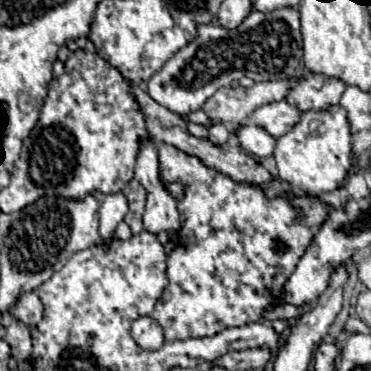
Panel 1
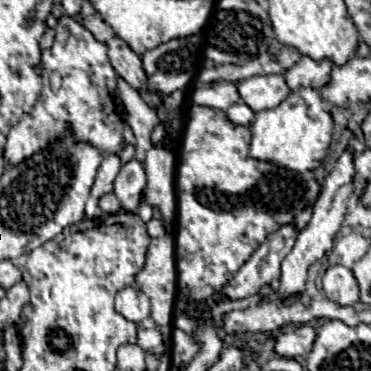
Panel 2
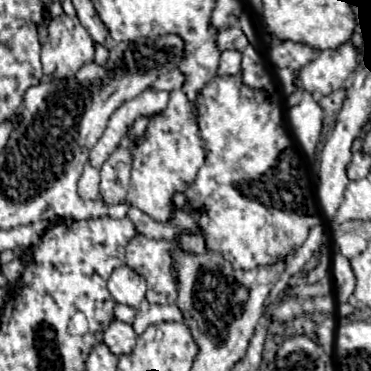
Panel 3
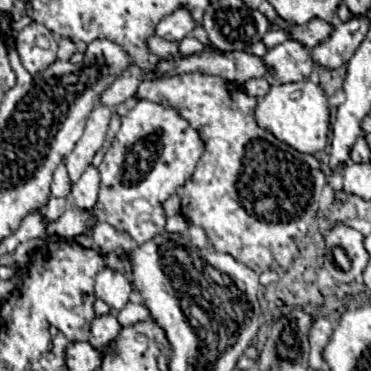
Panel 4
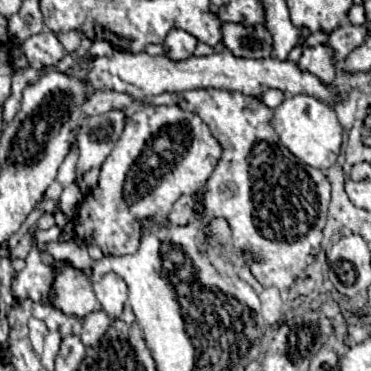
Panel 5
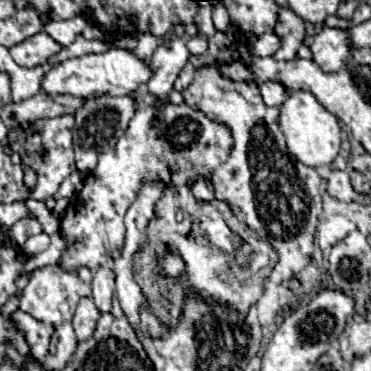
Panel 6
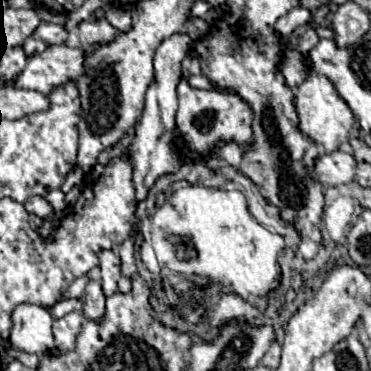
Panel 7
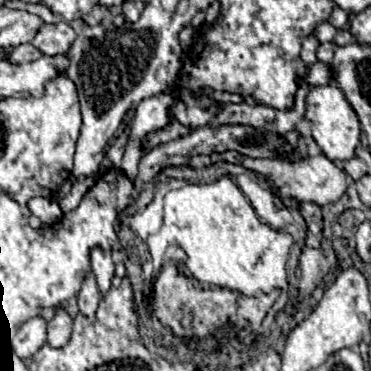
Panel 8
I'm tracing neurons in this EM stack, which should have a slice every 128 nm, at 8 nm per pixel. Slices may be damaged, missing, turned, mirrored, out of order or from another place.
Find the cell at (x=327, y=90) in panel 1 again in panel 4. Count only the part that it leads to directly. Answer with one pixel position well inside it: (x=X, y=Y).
(x=335, y=52)

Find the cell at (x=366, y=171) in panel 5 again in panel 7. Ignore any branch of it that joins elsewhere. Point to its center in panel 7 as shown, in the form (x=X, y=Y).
(x=366, y=174)

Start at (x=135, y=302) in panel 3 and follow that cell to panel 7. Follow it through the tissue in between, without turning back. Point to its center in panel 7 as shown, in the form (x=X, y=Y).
(x=109, y=264)

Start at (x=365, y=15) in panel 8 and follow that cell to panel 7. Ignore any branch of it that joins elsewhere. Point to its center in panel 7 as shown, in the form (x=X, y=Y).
(x=351, y=22)

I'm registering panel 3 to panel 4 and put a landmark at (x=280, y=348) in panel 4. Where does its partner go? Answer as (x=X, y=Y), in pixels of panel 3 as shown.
(x=287, y=354)

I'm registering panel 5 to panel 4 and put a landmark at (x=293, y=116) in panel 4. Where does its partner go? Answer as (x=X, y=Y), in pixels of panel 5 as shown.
(x=304, y=132)

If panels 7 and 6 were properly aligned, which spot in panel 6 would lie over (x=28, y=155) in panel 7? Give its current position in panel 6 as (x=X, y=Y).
(x=16, y=161)

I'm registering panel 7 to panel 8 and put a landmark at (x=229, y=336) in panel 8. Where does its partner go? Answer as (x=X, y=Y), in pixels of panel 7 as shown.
(x=229, y=327)

